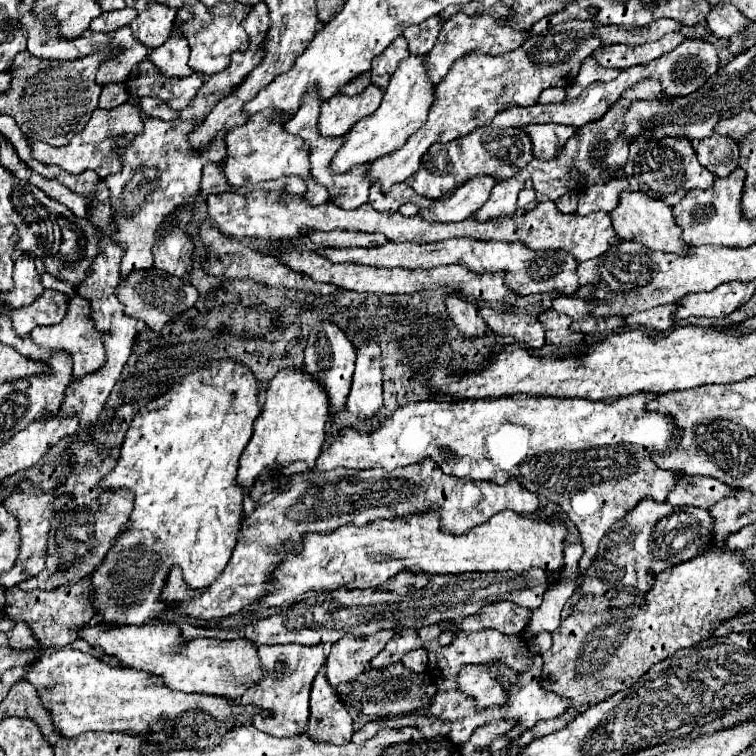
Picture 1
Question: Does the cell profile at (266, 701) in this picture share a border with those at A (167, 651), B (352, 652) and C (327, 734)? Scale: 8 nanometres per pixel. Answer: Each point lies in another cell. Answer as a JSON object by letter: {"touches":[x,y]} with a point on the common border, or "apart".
{"A":{"touches":[262,673]},"B":{"touches":[326,657]},"C":{"touches":[309,698]}}

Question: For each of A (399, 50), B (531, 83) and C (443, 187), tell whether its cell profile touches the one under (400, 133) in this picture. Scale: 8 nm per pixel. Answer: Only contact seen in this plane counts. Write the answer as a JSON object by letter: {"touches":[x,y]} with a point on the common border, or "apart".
{"A":{"touches":[395,71]},"B":{"touches":[411,133]},"C":"apart"}

